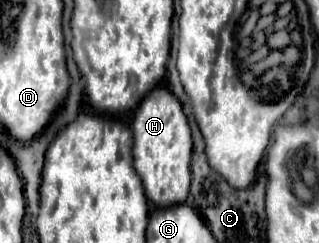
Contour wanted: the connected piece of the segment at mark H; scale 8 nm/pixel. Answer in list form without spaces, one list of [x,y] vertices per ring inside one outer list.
[[[156,87],[134,113],[134,169],[144,183],[148,201],[156,207],[170,207],[186,203],[190,191],[190,161],[192,161],[192,135],[188,117],[182,103],[168,87]]]

